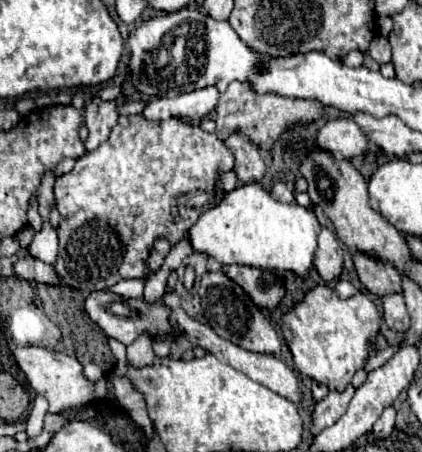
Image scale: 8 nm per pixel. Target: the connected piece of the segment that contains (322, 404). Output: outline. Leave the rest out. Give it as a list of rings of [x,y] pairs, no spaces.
[[[348,384],[344,392],[330,392],[324,400],[316,402],[312,414],[312,434],[318,434],[324,428],[332,426],[346,412],[346,406],[352,396],[354,396],[354,386]]]

